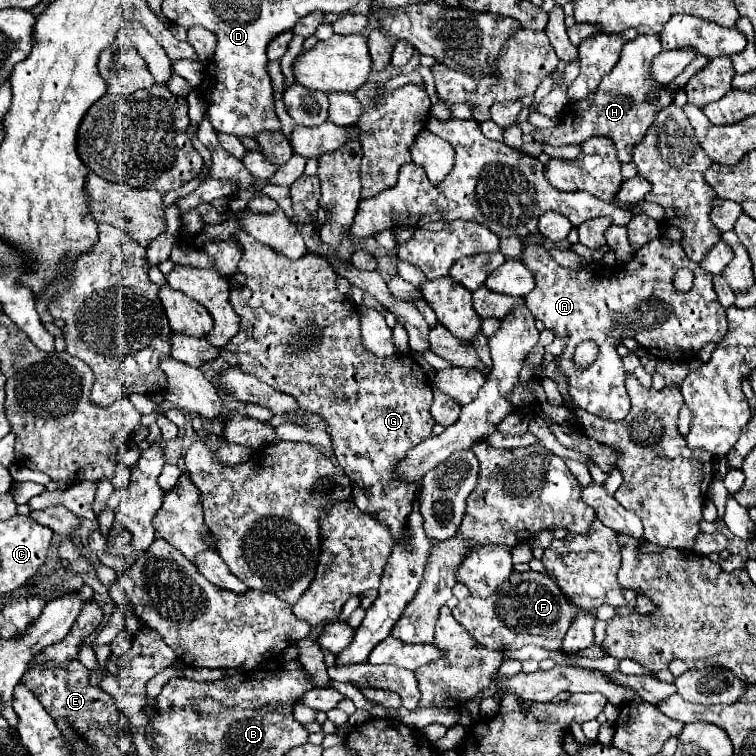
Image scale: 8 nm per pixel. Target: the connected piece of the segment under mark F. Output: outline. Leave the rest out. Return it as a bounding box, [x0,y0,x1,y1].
[454,570,578,652]

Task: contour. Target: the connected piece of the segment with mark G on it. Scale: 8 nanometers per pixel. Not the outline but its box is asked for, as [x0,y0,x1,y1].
[202,228,434,540]

